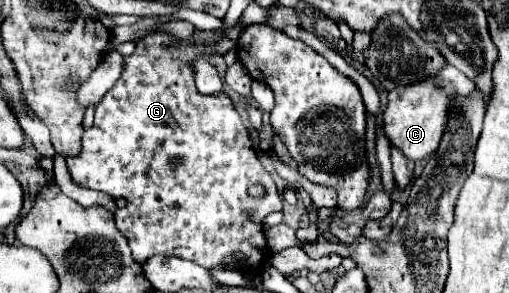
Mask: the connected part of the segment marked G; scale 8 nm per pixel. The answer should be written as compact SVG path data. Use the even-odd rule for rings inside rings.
M151 32L147 34L145 38L141 38L137 44L135 44L135 52L127 58L123 58L123 72L121 72L121 78L115 82L115 86L103 96L103 100L97 104L95 108L95 124L91 130L87 130L83 134L83 140L81 140L81 152L77 154L77 158L69 158L67 160L67 166L69 166L69 172L71 172L71 178L73 182L81 184L81 186L87 186L87 188L93 188L93 190L99 190L99 192L105 192L109 194L111 198L125 198L127 200L127 210L129 214L117 214L115 222L117 222L117 228L127 236L129 240L129 246L133 250L133 258L135 262L143 264L149 256L155 256L155 254L163 254L163 256L179 256L179 258L185 258L185 260L191 260L191 262L197 262L199 266L207 266L207 268L223 268L223 258L227 256L235 256L235 258L245 258L247 260L247 266L259 266L261 260L267 256L267 244L265 244L265 234L261 232L261 218L271 214L271 212L279 212L283 208L283 198L279 196L277 188L275 188L275 182L273 178L269 176L269 172L263 170L255 150L253 150L253 144L249 140L249 132L247 128L243 126L241 122L241 116L239 112L235 110L235 104L233 100L229 98L227 92L217 92L217 94L201 94L197 88L195 88L195 70L193 70L193 62L201 56L207 56L207 52L219 52L219 54L227 54L231 50L235 50L235 40L223 36L221 40L213 42L213 44L181 44L179 38L167 34L167 32ZM173 158L181 158L177 168L171 166ZM251 184L261 184L265 186L265 196L261 198L253 198L247 194L247 188Z

